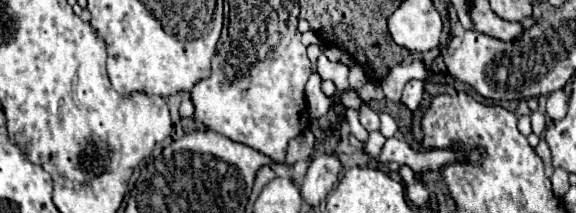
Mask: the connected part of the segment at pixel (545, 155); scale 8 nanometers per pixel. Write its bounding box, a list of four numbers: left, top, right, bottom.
[536,140,554,176]

